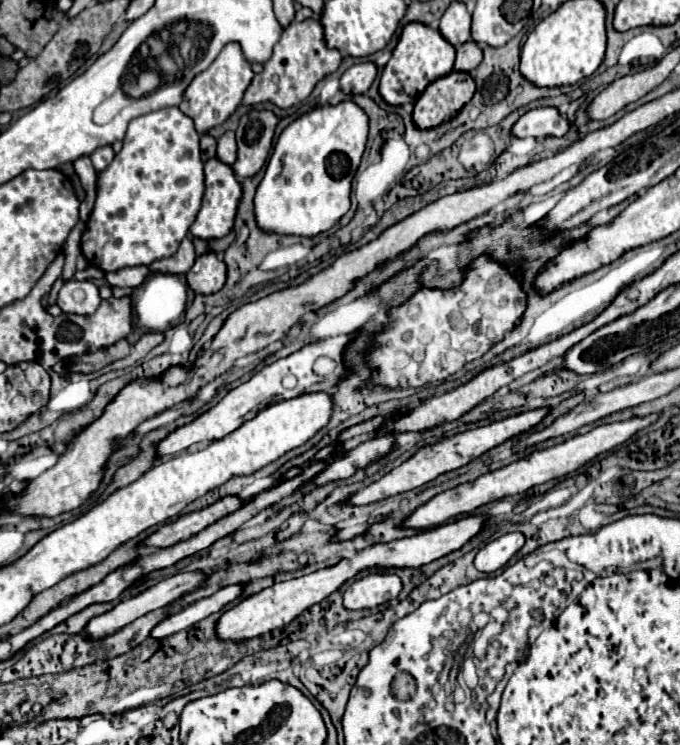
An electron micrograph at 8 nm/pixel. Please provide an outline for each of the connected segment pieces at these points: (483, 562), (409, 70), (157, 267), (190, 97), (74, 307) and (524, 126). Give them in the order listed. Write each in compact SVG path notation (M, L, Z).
M509 532L489 544L485 544L477 556L475 556L475 568L479 572L497 572L499 568L503 568L511 556L525 544L525 536L521 532Z
M407 24L401 32L399 44L393 50L391 60L381 72L379 94L391 106L415 102L433 80L447 76L453 70L453 62L455 62L455 48L447 44L447 40L443 40L439 30L427 28L425 24Z
M185 238L179 246L179 250L175 252L175 256L169 256L167 260L157 260L155 264L151 264L151 272L161 272L161 274L187 274L187 270L193 266L195 262L195 250L189 238Z
M231 42L221 50L221 54L213 60L213 64L205 72L201 72L199 76L193 78L193 82L189 84L189 88L183 96L183 102L179 104L179 110L195 122L195 130L199 134L205 134L213 126L223 124L235 112L235 108L241 104L243 94L245 94L247 86L251 84L251 80L253 80L253 70L251 70L249 62L243 58L239 44Z
M69 280L63 284L63 288L59 290L59 296L57 296L57 306L65 314L89 316L99 308L99 304L101 304L99 288L89 280L85 280L85 282Z
M535 108L523 114L513 126L517 138L561 138L569 130L569 120L557 108Z

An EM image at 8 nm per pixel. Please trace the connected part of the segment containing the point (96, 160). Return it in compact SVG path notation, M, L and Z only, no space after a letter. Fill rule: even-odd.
M103 146L103 148L97 148L97 150L91 154L91 162L93 162L95 170L101 172L101 170L105 170L105 168L111 164L113 156L115 156L113 148L111 148L111 146Z

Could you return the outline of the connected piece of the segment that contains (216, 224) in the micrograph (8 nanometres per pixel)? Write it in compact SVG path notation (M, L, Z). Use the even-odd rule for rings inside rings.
M211 158L205 162L205 196L203 196L203 206L197 214L197 220L189 228L189 232L201 240L213 240L213 238L223 238L229 234L233 228L233 218L235 210L241 200L241 184L235 180L235 174L227 164L219 164L219 160Z

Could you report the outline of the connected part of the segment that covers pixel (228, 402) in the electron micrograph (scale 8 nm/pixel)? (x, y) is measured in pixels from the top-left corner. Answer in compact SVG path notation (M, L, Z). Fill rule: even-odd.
M359 330L355 332L349 332L349 334L341 334L341 336L335 336L335 338L327 338L327 340L321 340L321 342L315 342L315 344L307 344L303 346L301 350L293 352L291 356L287 358L281 358L269 366L265 366L261 372L257 372L249 382L237 386L235 390L231 390L217 406L213 406L211 410L207 410L205 414L201 414L199 418L195 418L191 424L183 426L183 428L177 428L175 432L171 432L159 446L157 446L157 452L159 456L173 456L177 452L181 452L183 448L189 448L191 444L195 442L203 442L203 440L221 440L225 438L227 434L231 434L233 430L237 430L241 424L245 424L247 420L255 418L263 408L275 404L275 402L281 402L281 400L289 400L289 398L295 398L295 396L301 396L301 394L311 394L311 392L327 392L331 390L335 384L339 384L339 380L345 376L345 362L343 362L343 352L347 348L347 344L357 338ZM321 356L329 356L337 362L337 368L331 376L325 376L325 378L319 378L315 372L313 372L313 364L317 358Z

